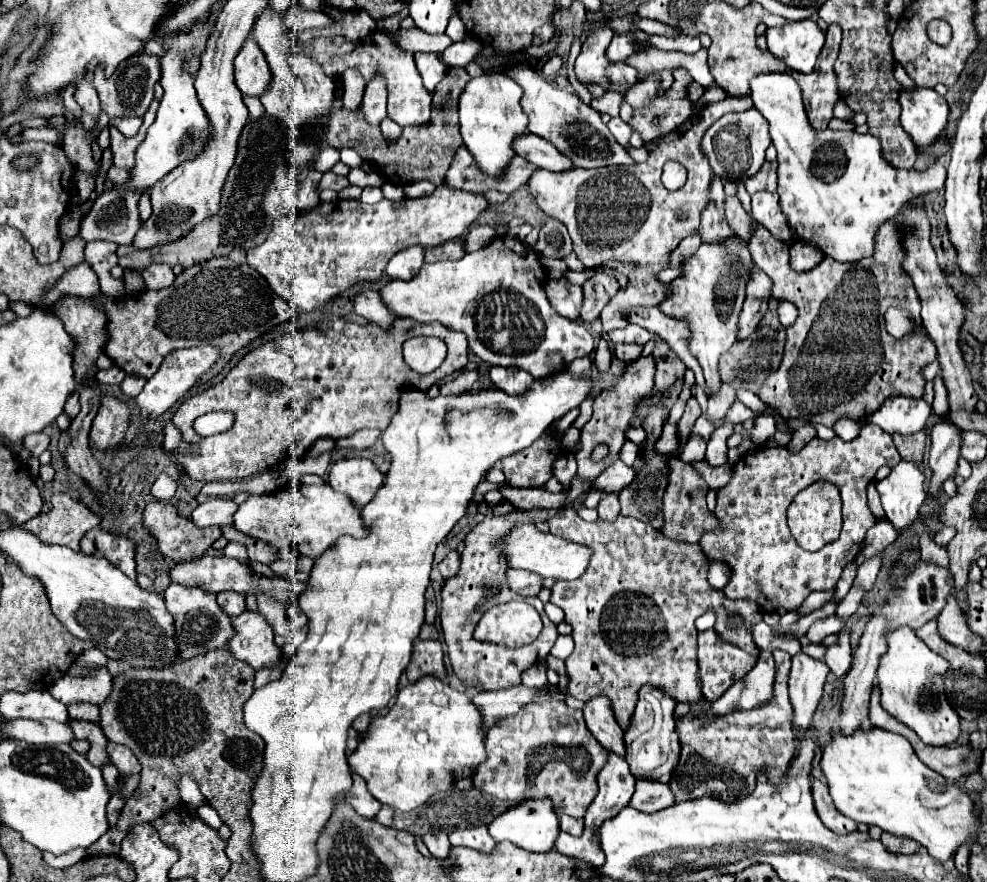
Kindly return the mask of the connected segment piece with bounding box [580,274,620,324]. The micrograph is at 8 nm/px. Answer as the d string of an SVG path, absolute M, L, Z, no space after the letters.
M596 274L590 282L584 284L584 304L582 304L582 312L580 318L582 322L590 324L598 318L598 314L602 312L602 308L608 304L608 300L620 290L618 282L610 276L604 274Z

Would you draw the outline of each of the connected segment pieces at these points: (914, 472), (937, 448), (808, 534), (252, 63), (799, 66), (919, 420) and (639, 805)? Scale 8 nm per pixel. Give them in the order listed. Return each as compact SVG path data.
M900 462L890 476L876 484L886 518L900 534L920 518L920 506L926 498L924 474L912 462Z
M944 418L942 422L938 422L930 432L932 448L928 456L928 466L934 472L934 478L930 482L932 496L938 494L938 488L946 478L956 474L956 462L960 458L960 446L962 446L960 436L962 436L962 430L956 428L950 422L950 418Z
M814 482L806 490L802 490L788 508L788 526L796 542L808 550L816 552L822 546L834 542L842 528L841 497L837 486L830 482Z
M248 38L242 46L242 50L238 52L238 56L234 58L236 86L240 88L240 92L244 96L260 98L268 90L270 80L272 80L272 74L264 60L262 50L258 48L258 44L252 38Z
M800 20L800 22L786 22L784 26L774 26L766 30L766 44L768 50L782 62L786 62L792 70L798 72L812 72L816 58L824 46L824 34L812 20Z
M896 396L882 404L878 412L870 415L868 422L878 424L886 432L898 432L898 434L912 434L926 426L926 420L930 416L930 404L926 404L922 398L904 398Z
M638 780L636 782L636 792L630 800L630 806L640 810L640 812L658 812L668 806L672 806L674 792L670 790L670 784L662 782L648 782L648 780Z

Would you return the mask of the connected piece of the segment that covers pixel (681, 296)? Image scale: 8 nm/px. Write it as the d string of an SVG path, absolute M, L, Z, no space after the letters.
M732 238L722 244L702 244L694 256L684 264L684 276L672 282L672 296L666 298L658 308L674 318L682 318L690 324L692 338L690 350L698 358L706 382L712 392L720 390L718 376L718 358L726 352L738 338L738 316L744 302L746 282L752 272L752 258L748 246L740 244L738 238Z

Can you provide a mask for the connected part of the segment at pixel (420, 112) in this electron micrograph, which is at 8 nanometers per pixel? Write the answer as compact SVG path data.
M376 30L362 40L348 40L344 36L312 38L306 46L294 44L292 50L294 54L310 54L336 86L344 86L346 68L356 68L364 80L364 86L374 80L377 74L384 75L388 90L388 118L394 120L398 126L420 126L430 120L432 96L422 88L422 78L414 62L414 52L400 49L391 35Z

